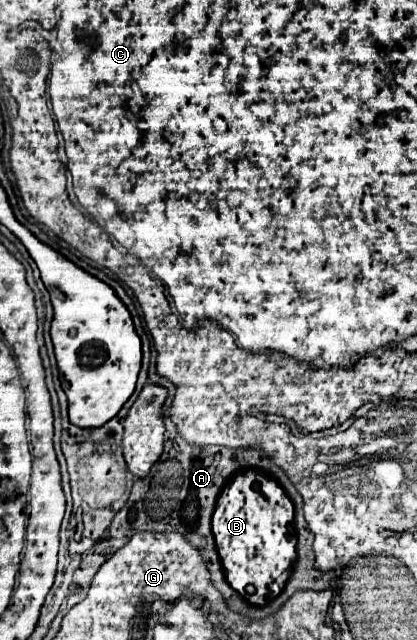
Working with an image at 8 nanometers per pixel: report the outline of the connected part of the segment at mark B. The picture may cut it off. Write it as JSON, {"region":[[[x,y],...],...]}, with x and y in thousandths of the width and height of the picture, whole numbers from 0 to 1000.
{"region":[[[626,734],[568,738],[544,753],[520,781],[520,794],[511,803],[511,841],[520,847],[520,866],[530,872],[540,903],[559,916],[559,922],[573,925],[607,947],[640,947],[659,931],[669,931],[703,894],[712,875],[712,831],[703,806],[703,788],[688,778],[683,766],[664,756],[664,750],[655,750],[645,741],[631,741]]]}

